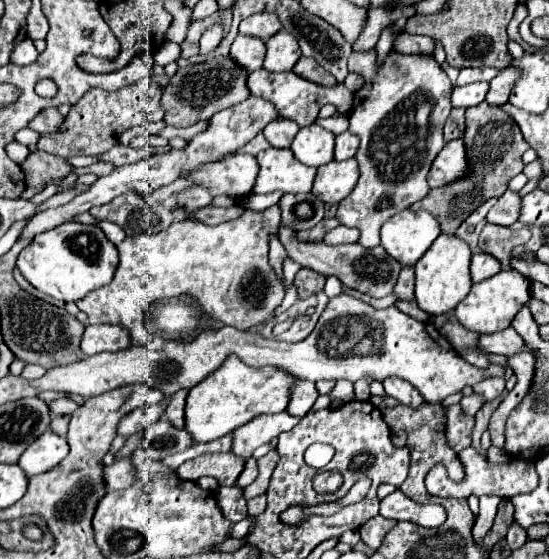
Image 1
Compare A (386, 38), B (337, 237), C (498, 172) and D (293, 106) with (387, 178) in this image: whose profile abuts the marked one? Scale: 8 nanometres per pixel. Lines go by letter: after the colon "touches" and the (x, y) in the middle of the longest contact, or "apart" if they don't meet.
A: touches (376, 57)
B: touches (353, 227)
C: touches (422, 199)
D: touches (352, 104)

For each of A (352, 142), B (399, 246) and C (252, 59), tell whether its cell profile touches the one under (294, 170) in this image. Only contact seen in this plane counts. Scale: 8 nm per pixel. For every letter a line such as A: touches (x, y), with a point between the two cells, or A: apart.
A: apart
B: apart
C: apart

